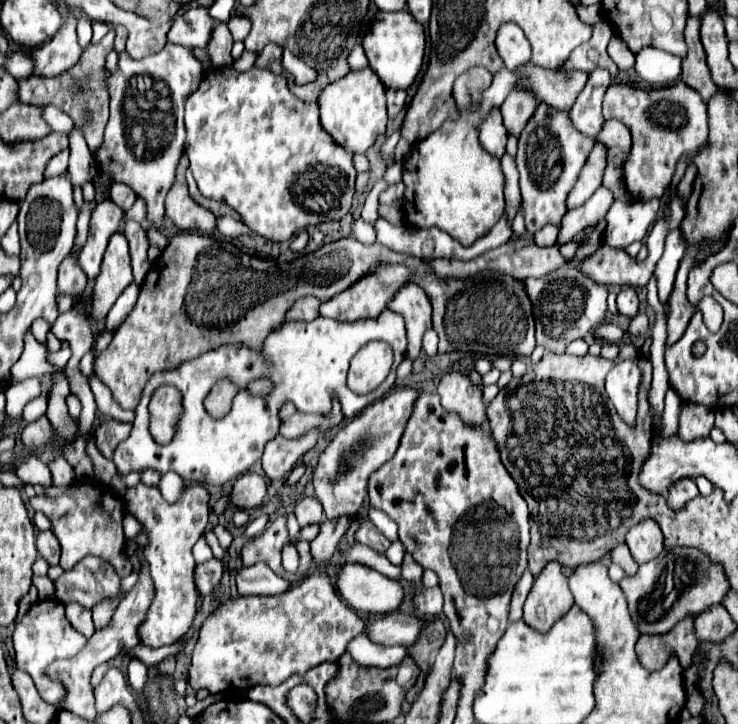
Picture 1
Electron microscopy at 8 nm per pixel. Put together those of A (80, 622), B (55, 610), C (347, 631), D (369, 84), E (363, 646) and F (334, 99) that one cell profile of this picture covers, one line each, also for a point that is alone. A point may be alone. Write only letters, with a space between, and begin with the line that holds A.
A
B
C
D F
E

